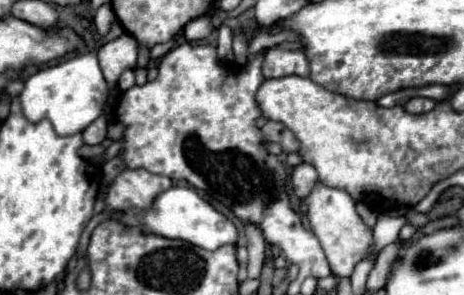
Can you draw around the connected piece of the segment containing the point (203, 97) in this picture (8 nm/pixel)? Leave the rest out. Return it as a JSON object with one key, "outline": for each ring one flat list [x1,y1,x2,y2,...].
{"outline":[[183,43,175,47,161,59,159,79,145,83,143,87,135,85,121,95,115,111,117,121,125,127,119,157,125,161,127,169,143,167,149,173,167,175,173,181,189,181,193,187,209,193,213,199,225,203,243,223,253,221,255,225,261,225,265,239,279,247,289,263,299,267,299,279,321,279,331,275,331,271,327,271,329,263,325,261,325,253,317,237,303,227,299,215,291,209,285,191,287,171,275,155,267,153,263,147,265,135,259,127,255,127,255,121,261,117,261,111,255,103,255,91,263,81,261,63,263,57,255,53,249,55,249,67,245,71,233,71,217,59,217,51,211,45]]}

